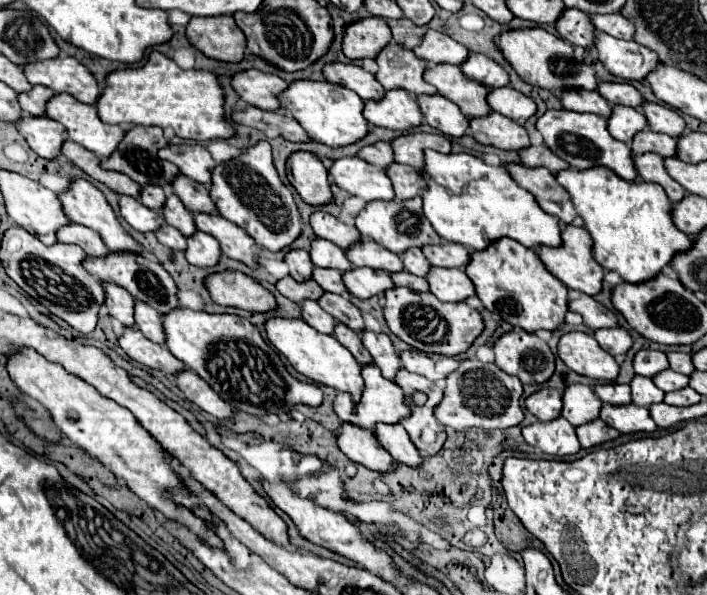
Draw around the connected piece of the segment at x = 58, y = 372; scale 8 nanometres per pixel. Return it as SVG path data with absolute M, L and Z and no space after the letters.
M18 349L12 355L8 355L6 369L22 393L40 401L52 413L56 427L72 443L82 447L90 457L98 459L116 477L124 479L130 491L134 491L154 511L160 511L166 519L186 525L192 533L196 533L210 545L218 545L218 547L222 545L222 541L214 535L214 531L204 525L204 521L198 521L198 517L194 517L188 509L182 509L162 497L166 489L186 491L176 473L180 463L172 455L168 455L146 429L142 429L142 425L134 419L134 415L128 409L102 397L94 387L66 373L62 365L44 359L34 349Z

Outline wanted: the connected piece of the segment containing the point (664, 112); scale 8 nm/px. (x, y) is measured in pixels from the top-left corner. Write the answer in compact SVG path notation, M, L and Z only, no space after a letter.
M644 103L642 113L648 119L648 127L656 133L664 133L664 135L678 139L686 131L684 119L674 109L668 109L656 103Z

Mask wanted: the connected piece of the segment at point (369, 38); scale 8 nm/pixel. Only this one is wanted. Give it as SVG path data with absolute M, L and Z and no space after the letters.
M366 17L346 27L342 51L350 61L376 59L390 41L392 33L388 23L378 17Z

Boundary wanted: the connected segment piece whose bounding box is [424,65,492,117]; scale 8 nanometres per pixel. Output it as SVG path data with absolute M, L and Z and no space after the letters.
M430 65L424 73L424 81L434 85L440 95L454 101L466 117L482 117L492 109L486 101L486 85L466 77L456 65Z

